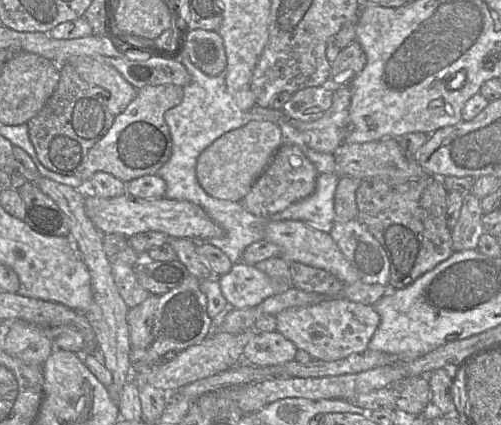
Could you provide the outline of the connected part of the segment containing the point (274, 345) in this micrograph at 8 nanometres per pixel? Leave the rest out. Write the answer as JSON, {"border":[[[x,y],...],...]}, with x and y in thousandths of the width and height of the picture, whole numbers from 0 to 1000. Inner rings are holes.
{"border":[[[507,774],[507,791],[485,821],[483,847],[505,861],[539,864],[587,847],[591,826],[591,814],[557,781],[513,781]]]}

